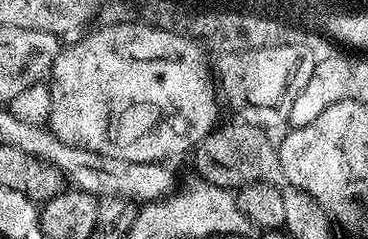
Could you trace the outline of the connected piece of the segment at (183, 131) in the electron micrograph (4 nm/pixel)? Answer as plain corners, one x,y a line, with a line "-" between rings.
139,21
132,24
110,24
100,25
97,31
89,30
85,39
80,39
77,43
65,46
52,62
50,72
50,92
52,100
46,118
47,126
51,132
61,139
66,145
81,147
84,150
92,150
94,153
105,155
106,157
122,158
124,161
159,163
168,161
175,151
180,151
184,147
184,138
192,131
192,126
199,119
208,119
216,111
216,99
218,103
218,91
214,86
214,75
210,70
210,63
204,60
205,52
200,44
174,33
166,33
157,27
149,27
147,23

